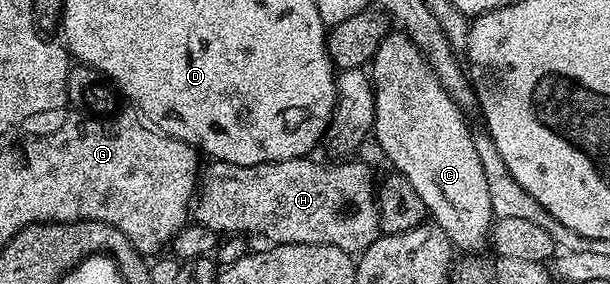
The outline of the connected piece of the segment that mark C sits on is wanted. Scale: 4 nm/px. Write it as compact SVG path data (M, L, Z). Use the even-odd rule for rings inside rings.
M392 30L383 42L376 49L376 55L370 61L370 75L372 77L372 90L376 93L376 123L374 125L374 140L380 143L380 148L384 151L384 156L393 164L395 171L399 173L403 179L410 182L410 186L414 186L414 190L418 194L418 198L422 198L424 205L428 207L428 216L442 230L446 230L446 234L450 238L453 249L459 250L464 254L480 254L483 248L487 249L490 244L492 234L492 207L490 206L490 190L486 190L486 174L482 171L482 162L478 158L478 146L474 146L473 129L468 129L465 113L461 112L460 107L452 101L450 94L446 94L446 90L442 86L442 82L438 82L438 78L431 65L428 64L428 57L420 52L418 46L414 44L411 38L403 31Z

